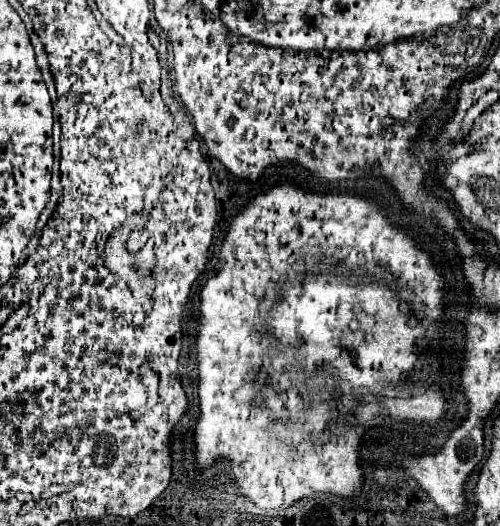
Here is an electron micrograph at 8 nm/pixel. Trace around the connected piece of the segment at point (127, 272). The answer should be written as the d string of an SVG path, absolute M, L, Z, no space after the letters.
M122 224L115 229L104 245L99 255L104 259L104 265L110 267L122 277L122 289L132 289L136 297L150 293L154 281L152 271L156 265L154 257L154 243L152 239L146 241L146 245L136 253L130 255L130 251L122 249Z

